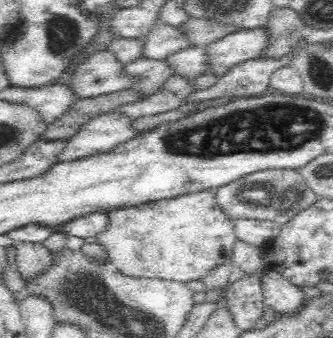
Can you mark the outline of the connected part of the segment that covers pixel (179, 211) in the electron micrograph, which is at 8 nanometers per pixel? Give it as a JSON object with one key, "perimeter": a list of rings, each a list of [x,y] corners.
{"perimeter":[[[206,190],[148,202],[110,212],[110,230],[96,239],[108,250],[112,268],[130,275],[183,281],[201,280],[211,269],[232,265],[237,243],[235,225],[218,202],[216,191]]]}

